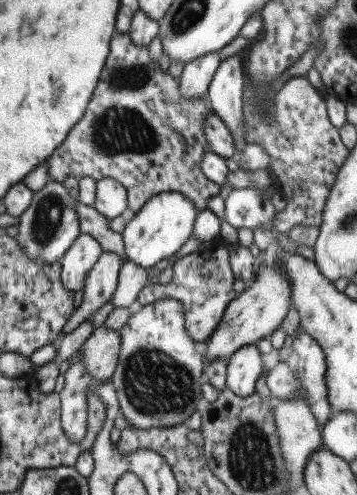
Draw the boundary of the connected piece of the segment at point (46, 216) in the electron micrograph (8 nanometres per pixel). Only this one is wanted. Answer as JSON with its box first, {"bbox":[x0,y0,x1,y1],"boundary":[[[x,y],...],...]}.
{"bbox":[16,180,80,263],"boundary":[[[48,180],[44,187],[33,192],[30,205],[18,216],[16,242],[28,258],[40,258],[52,263],[59,260],[80,235],[76,216],[77,197],[70,195],[61,183]]]}

